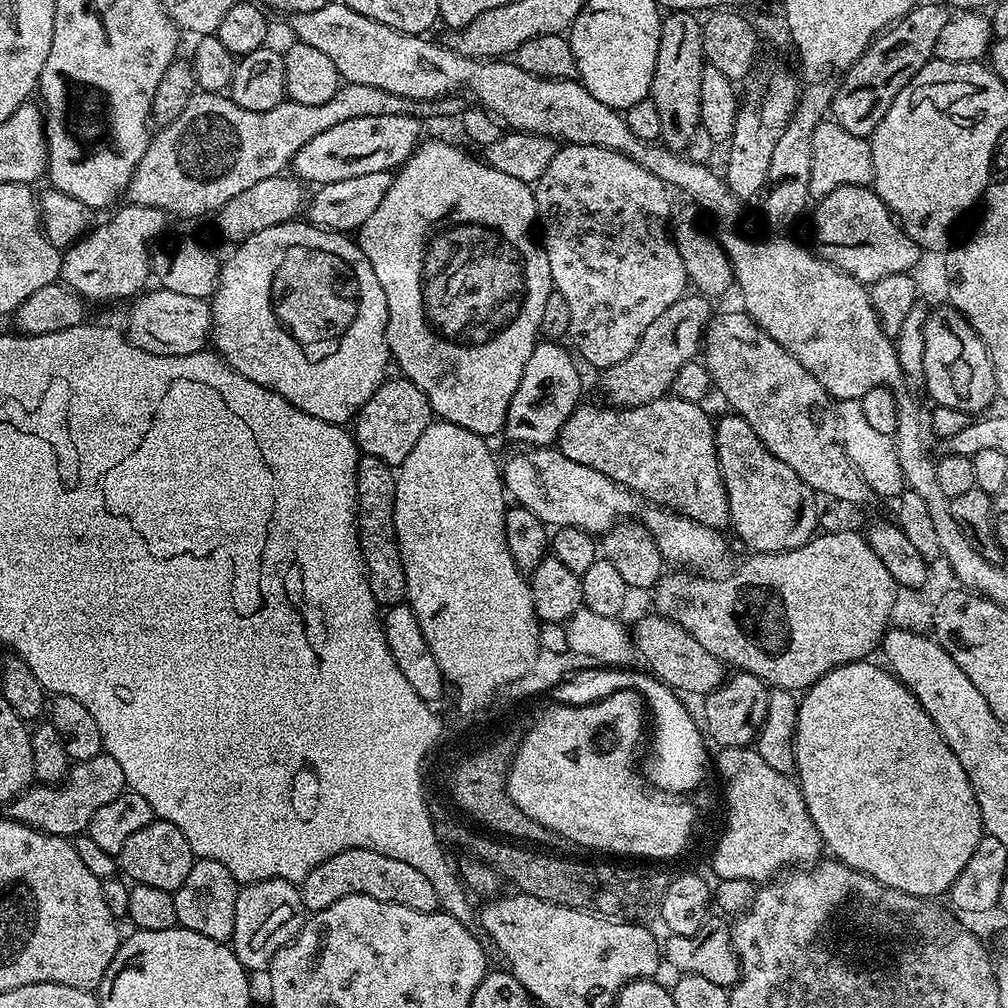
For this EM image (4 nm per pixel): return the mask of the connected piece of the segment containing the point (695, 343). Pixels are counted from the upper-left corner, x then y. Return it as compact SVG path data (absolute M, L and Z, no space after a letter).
M686 294L668 307L646 328L638 346L627 358L605 369L600 382L603 392L613 405L633 408L661 400L669 393L682 366L697 357L703 337L711 323L711 301L699 294Z

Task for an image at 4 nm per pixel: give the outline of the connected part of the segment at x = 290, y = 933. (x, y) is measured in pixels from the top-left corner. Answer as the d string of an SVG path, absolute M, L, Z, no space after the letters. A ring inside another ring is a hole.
M259 880L245 884L236 893L234 930L230 941L232 953L246 969L267 969L276 951L300 933L305 919L306 909L297 885L288 880Z

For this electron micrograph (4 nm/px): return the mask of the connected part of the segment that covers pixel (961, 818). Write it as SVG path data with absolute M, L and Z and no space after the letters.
M871 659L855 660L852 664L838 666L803 693L796 710L796 739L794 741L796 766L794 772L798 777L802 794L806 798L810 818L814 818L814 826L818 826L825 849L835 859L841 860L843 864L878 882L882 882L887 888L902 890L911 896L940 898L936 896L943 897L954 882L954 878L958 878L958 874L962 874L962 866L966 866L970 854L974 854L974 846L978 846L984 832L984 823L980 817L976 795L966 778L966 770L962 770L962 762L958 762L958 758L954 758L954 750L950 750L946 738L942 738L938 726L934 726L930 714L926 714L926 710L922 710L918 698L908 689L908 685L903 684L897 676L893 676L887 667L879 668L878 665L872 663Z

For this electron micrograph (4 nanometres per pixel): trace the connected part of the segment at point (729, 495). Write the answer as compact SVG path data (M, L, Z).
M727 414L721 420L715 421L716 429L716 453L718 454L718 466L722 474L722 482L726 486L726 498L730 506L730 528L731 531L736 531L736 536L742 543L748 547L753 553L758 552L789 552L795 548L800 548L813 536L817 535L818 528L816 523L819 522L820 516L816 513L816 500L818 501L817 493L812 491L810 486L806 486L806 482L802 482L802 478L798 478L798 474L794 474L794 470L790 470L790 466L786 466L786 462L782 462L782 458L774 458L774 454L770 454L770 450L766 450L766 446L758 438L758 434L754 434L754 430L750 426L750 422L746 422L742 417L735 414Z

